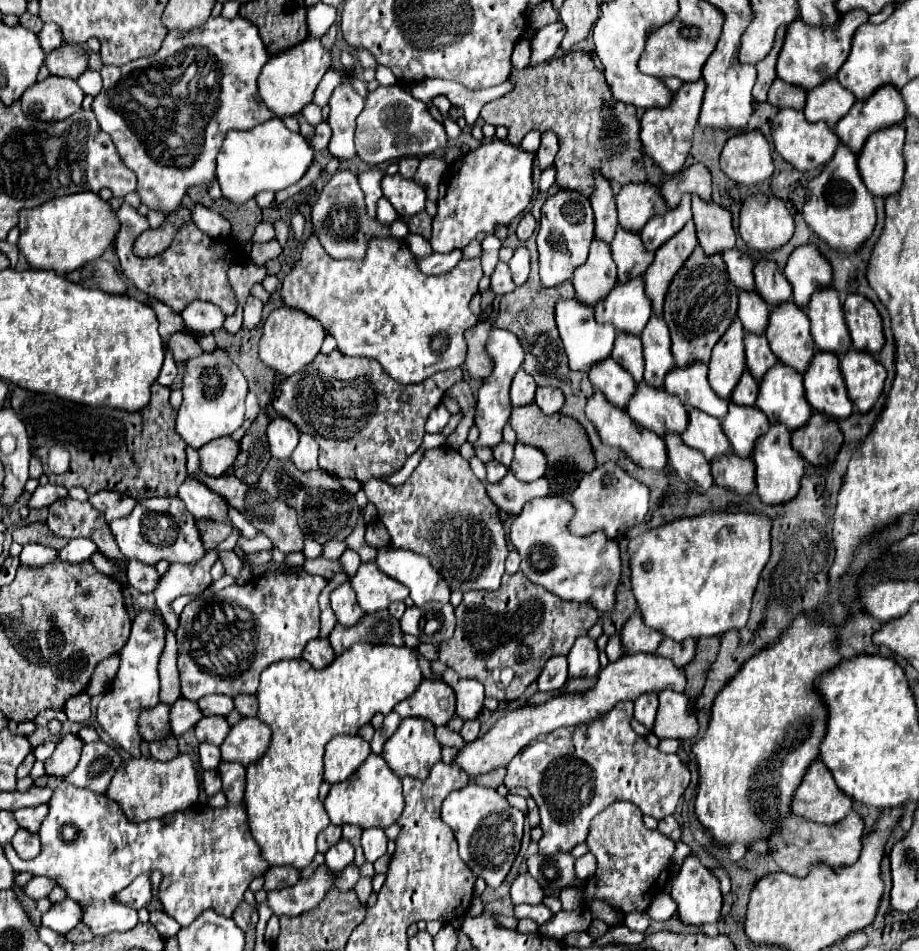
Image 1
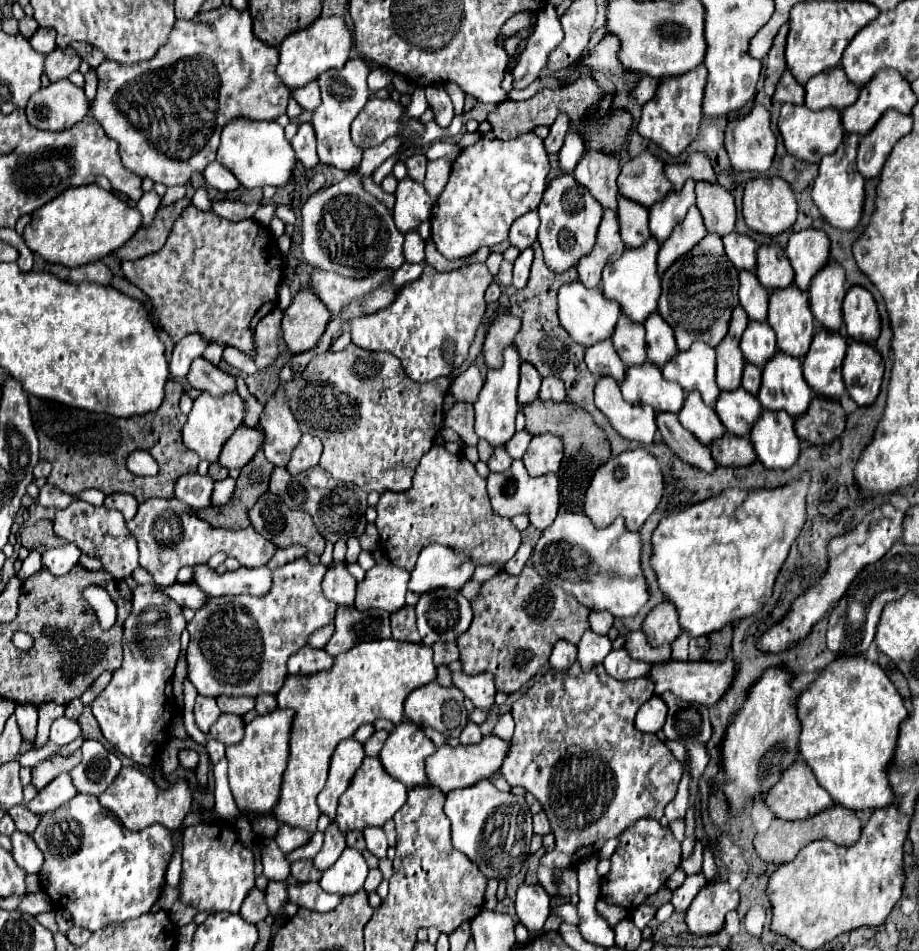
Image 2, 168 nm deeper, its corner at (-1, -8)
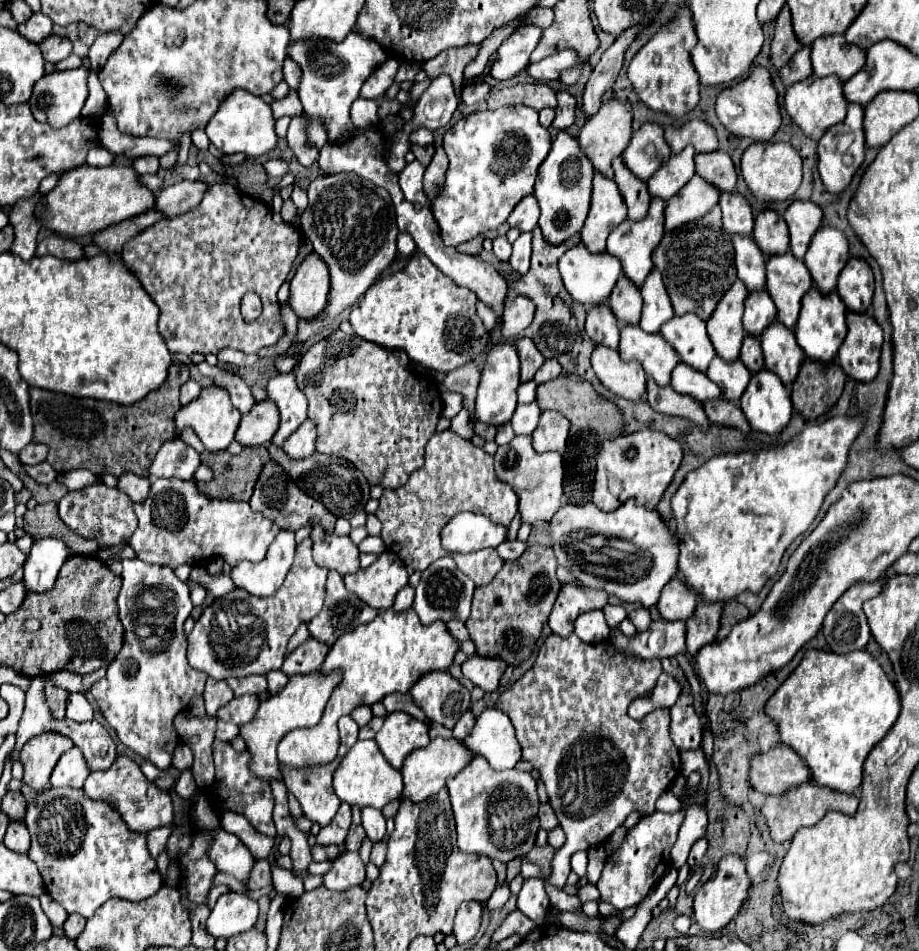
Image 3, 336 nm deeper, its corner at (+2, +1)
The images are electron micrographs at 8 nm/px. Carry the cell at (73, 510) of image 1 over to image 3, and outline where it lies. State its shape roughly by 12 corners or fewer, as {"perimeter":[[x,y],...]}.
{"perimeter":[[105,483],[69,491],[59,517],[85,539],[123,547],[133,501]]}

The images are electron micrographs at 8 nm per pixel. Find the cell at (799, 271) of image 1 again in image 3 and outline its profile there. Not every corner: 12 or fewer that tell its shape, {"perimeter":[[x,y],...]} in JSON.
{"perimeter":[[793,201],[783,213],[791,253],[803,259],[823,225],[821,207]]}

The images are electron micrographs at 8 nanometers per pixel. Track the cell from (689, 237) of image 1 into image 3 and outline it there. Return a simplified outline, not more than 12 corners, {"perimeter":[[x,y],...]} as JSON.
{"perimeter":[[697,173],[667,201],[665,229],[701,219],[719,193]]}

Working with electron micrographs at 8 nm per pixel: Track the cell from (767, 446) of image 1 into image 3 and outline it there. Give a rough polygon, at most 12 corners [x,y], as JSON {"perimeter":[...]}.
{"perimeter":[[765,367],[739,405],[751,429],[781,433],[793,413],[789,387]]}

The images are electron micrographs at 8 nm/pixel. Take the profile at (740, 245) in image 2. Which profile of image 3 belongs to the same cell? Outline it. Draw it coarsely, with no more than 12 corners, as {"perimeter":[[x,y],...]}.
{"perimeter":[[721,193],[723,227],[751,235],[751,203],[741,193]]}

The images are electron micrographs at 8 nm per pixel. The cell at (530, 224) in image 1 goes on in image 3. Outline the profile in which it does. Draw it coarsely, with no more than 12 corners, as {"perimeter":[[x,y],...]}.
{"perimeter":[[533,195],[523,197],[507,221],[521,231],[531,231],[539,219]]}

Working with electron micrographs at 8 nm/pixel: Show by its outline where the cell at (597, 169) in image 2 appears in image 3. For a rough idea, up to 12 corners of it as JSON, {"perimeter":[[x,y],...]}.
{"perimeter":[[611,97],[589,117],[579,143],[593,167],[611,161],[631,139],[633,105]]}

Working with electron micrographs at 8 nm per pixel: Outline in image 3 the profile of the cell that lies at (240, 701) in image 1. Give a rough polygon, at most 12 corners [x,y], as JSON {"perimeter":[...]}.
{"perimeter":[[281,671],[267,675],[269,693],[277,695],[287,685],[287,675]]}

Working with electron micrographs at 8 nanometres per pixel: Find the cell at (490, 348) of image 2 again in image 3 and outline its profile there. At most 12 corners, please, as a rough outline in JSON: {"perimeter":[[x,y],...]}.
{"perimeter":[[509,295],[501,335],[515,339],[535,315],[529,297]]}

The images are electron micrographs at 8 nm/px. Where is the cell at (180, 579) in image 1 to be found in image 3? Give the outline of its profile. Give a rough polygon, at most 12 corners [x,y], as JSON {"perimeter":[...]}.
{"perimeter":[[279,531],[259,563],[231,571],[237,587],[271,597],[295,555],[295,533]]}

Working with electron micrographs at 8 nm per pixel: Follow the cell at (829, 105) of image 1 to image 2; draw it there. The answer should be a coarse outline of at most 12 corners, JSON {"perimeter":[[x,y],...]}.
{"perimeter":[[840,66],[818,74],[806,88],[814,112],[842,114],[858,98],[858,88]]}

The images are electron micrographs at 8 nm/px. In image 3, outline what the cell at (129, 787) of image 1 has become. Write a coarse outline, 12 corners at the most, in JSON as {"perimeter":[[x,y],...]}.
{"perimeter":[[127,755],[83,791],[117,809],[131,831],[173,823],[169,791]]}

